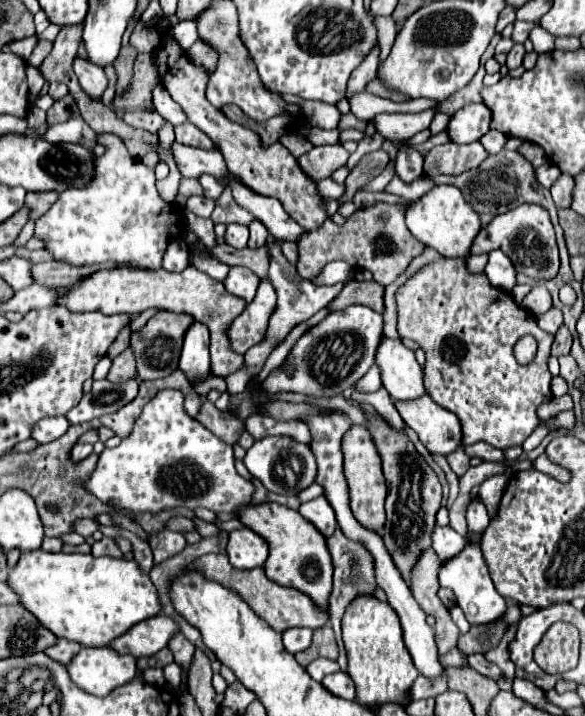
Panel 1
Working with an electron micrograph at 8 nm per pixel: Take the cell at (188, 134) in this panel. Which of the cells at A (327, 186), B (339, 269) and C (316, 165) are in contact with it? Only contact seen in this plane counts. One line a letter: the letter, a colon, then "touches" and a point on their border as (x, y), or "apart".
A: apart
B: apart
C: apart

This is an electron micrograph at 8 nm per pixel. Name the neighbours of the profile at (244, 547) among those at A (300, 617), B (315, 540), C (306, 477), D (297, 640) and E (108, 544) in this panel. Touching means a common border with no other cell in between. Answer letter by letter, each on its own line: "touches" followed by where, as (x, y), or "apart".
A: touches (238, 567)
B: touches (263, 539)
C: apart
D: apart
E: apart

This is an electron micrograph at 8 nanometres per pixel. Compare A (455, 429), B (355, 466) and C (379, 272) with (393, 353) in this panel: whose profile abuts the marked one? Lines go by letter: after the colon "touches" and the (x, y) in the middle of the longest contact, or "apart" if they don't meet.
A: touches (410, 399)
B: apart
C: apart

